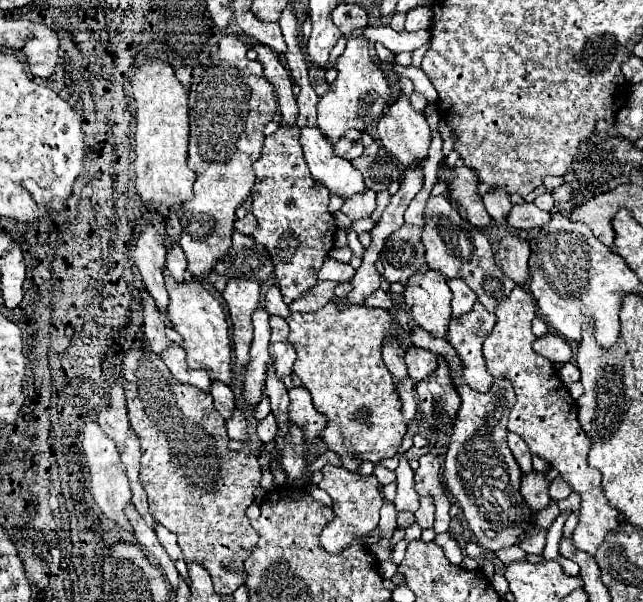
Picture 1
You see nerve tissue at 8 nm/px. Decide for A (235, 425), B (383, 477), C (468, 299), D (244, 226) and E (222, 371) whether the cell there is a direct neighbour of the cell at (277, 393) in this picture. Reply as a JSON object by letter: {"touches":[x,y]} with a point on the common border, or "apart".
{"A":"apart","B":"apart","C":"apart","D":"apart","E":"apart"}

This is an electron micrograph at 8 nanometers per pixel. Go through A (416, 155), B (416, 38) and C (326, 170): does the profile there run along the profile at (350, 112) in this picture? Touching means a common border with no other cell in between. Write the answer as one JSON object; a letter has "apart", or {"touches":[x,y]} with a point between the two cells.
{"A":{"touches":[383,113]},"B":{"touches":[365,37]},"C":{"touches":[324,134]}}

